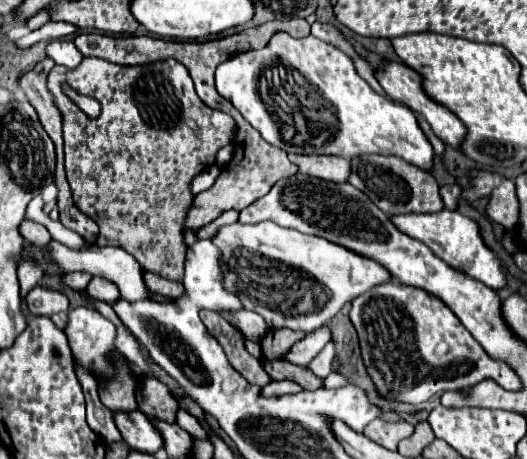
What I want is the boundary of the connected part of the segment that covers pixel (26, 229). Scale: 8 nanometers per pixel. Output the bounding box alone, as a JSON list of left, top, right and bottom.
[20,220,52,252]

